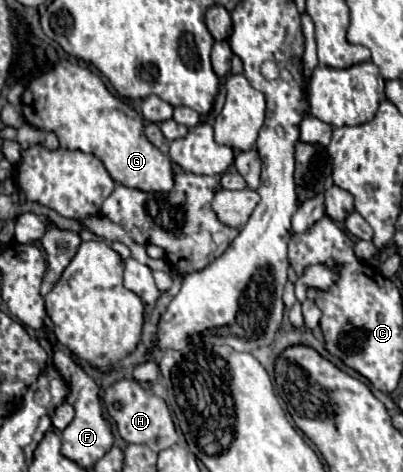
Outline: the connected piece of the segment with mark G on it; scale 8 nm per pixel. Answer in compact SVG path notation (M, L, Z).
M62 59L50 71L34 77L22 95L22 115L32 127L42 129L46 133L56 133L62 149L96 155L116 183L140 191L170 191L170 187L174 185L170 159L146 139L142 117L126 101L114 97L104 85L104 81L88 67Z

